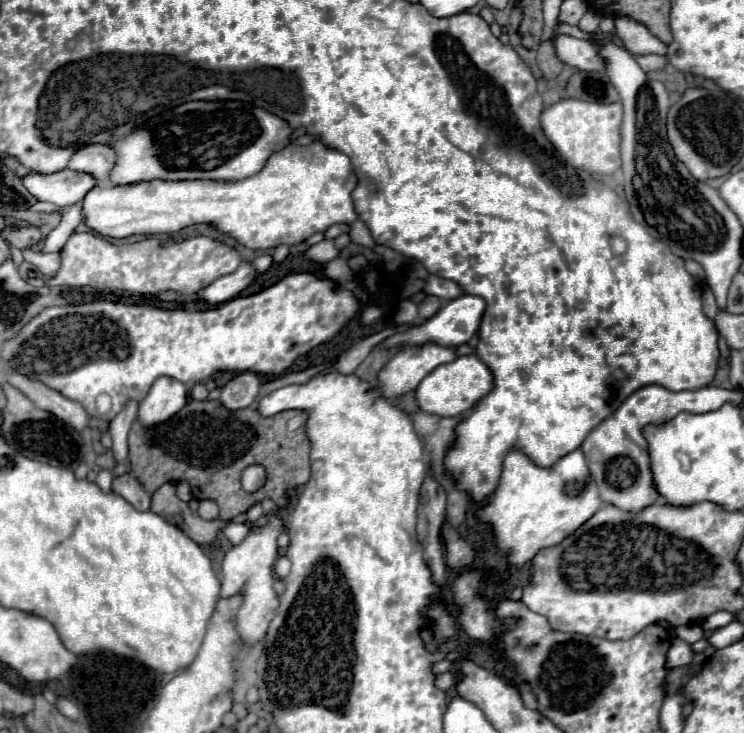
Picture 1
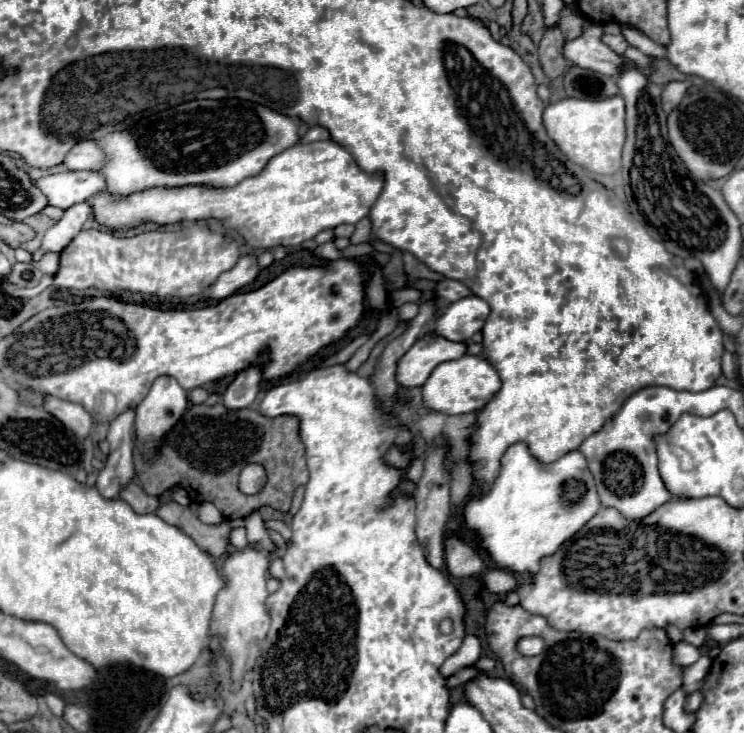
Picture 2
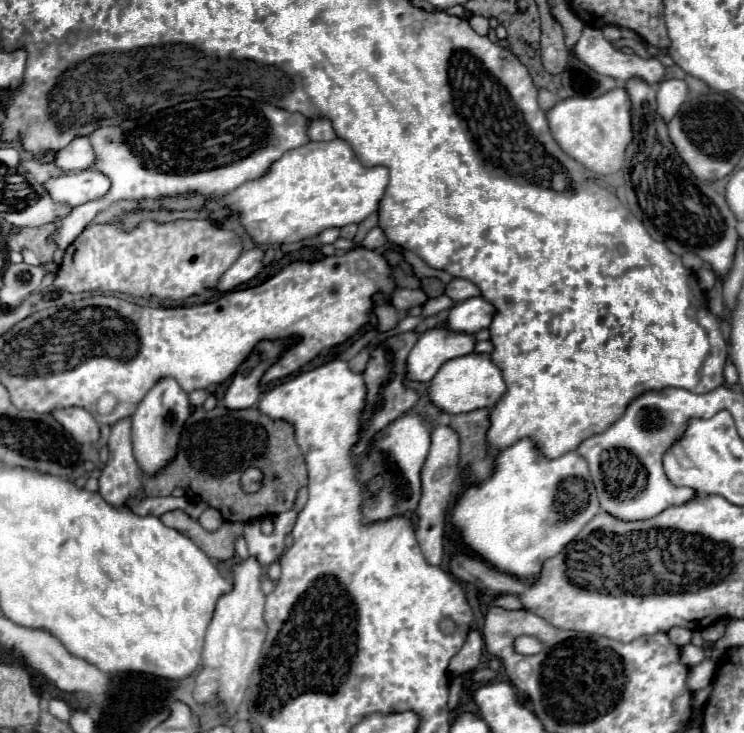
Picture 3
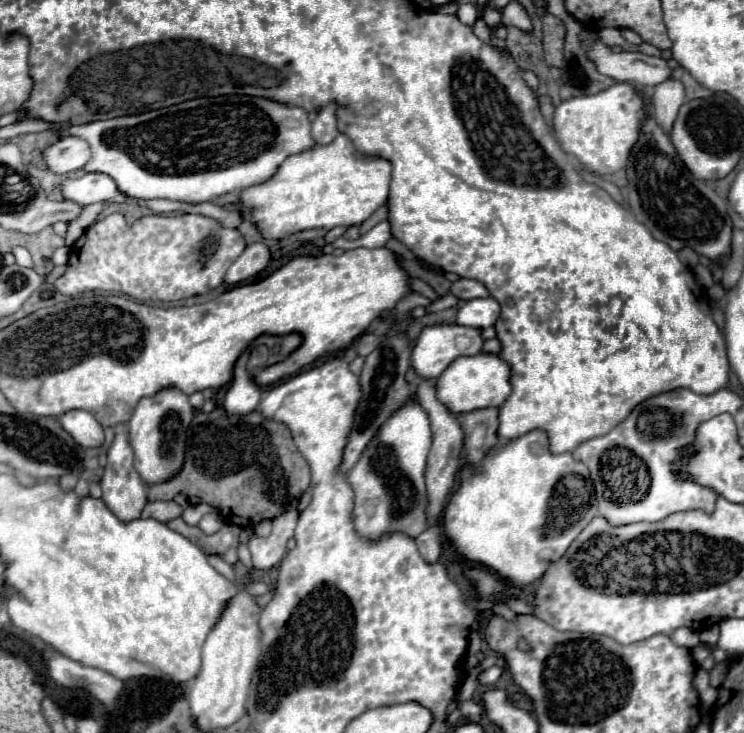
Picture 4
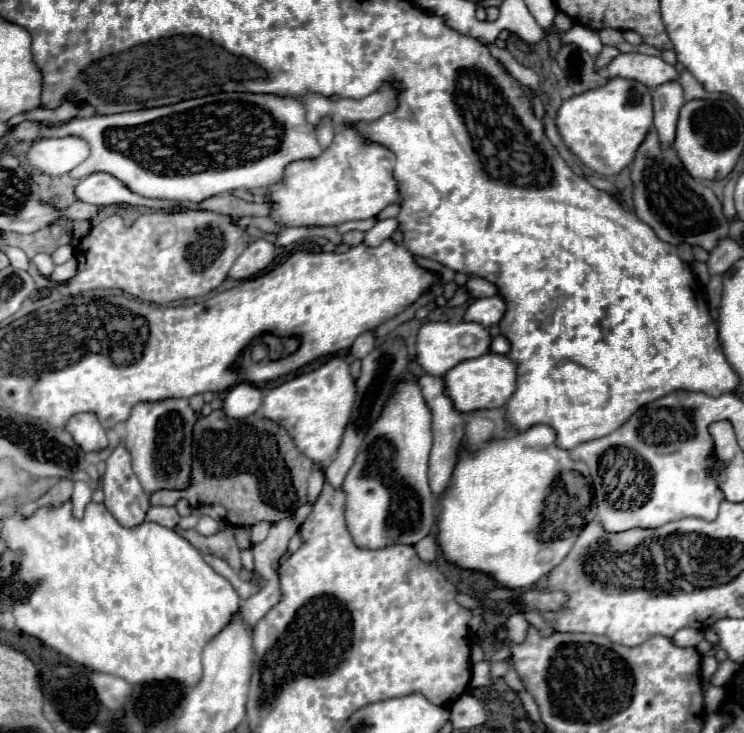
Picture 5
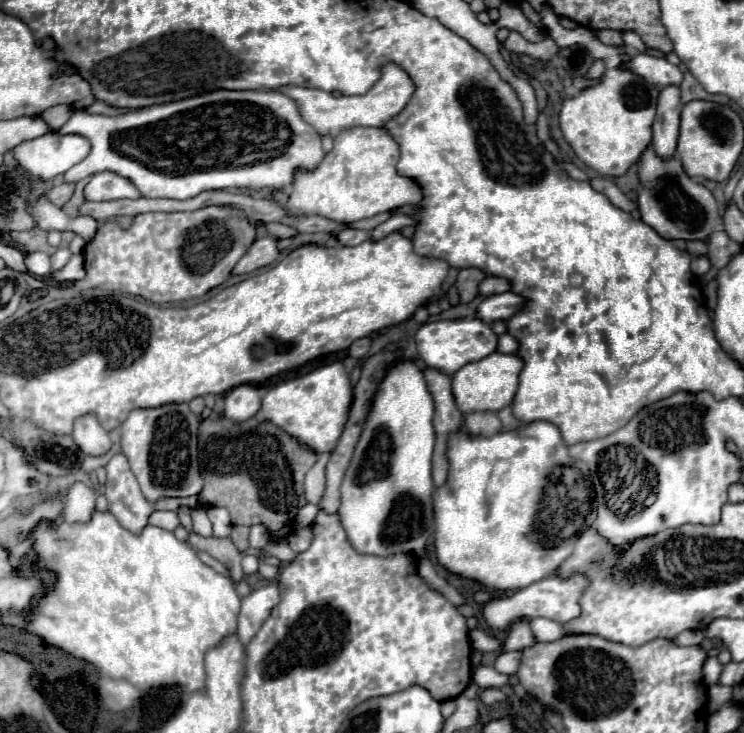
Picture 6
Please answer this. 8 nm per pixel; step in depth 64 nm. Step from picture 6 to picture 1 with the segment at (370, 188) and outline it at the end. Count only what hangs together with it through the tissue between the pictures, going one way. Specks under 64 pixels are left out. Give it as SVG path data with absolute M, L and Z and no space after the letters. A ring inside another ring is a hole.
M312 142L308 146L288 144L280 152L274 152L262 172L238 182L218 182L218 180L148 180L138 184L96 184L82 198L84 224L104 236L122 240L128 236L158 236L176 234L182 228L194 224L212 224L218 232L232 236L246 248L268 250L280 244L300 244L316 232L324 232L328 226L344 222L350 224L358 218L352 202L352 190L356 188L356 174L346 154L326 148L322 142Z

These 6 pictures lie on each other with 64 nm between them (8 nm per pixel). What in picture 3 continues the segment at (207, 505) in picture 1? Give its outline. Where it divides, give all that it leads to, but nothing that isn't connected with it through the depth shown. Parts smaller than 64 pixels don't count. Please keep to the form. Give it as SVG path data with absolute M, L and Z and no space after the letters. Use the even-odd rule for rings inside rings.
M206 508L202 514L200 514L200 518L198 518L198 522L206 528L206 530L218 530L222 524L224 524L224 518L222 518L222 514L216 510L216 508Z

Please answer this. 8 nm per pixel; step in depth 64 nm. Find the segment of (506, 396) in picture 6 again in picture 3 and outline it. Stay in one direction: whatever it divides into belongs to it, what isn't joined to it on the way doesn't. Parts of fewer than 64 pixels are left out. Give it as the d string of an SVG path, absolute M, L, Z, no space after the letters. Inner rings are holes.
M466 354L466 356L460 356L460 358L454 358L454 360L448 360L438 372L436 376L430 380L430 386L428 386L428 396L430 396L430 402L432 404L438 404L438 408L446 414L462 414L462 412L472 412L472 410L478 410L478 408L492 408L500 396L506 392L506 384L504 384L504 378L502 378L502 372L498 370L498 366L490 360L488 354Z

